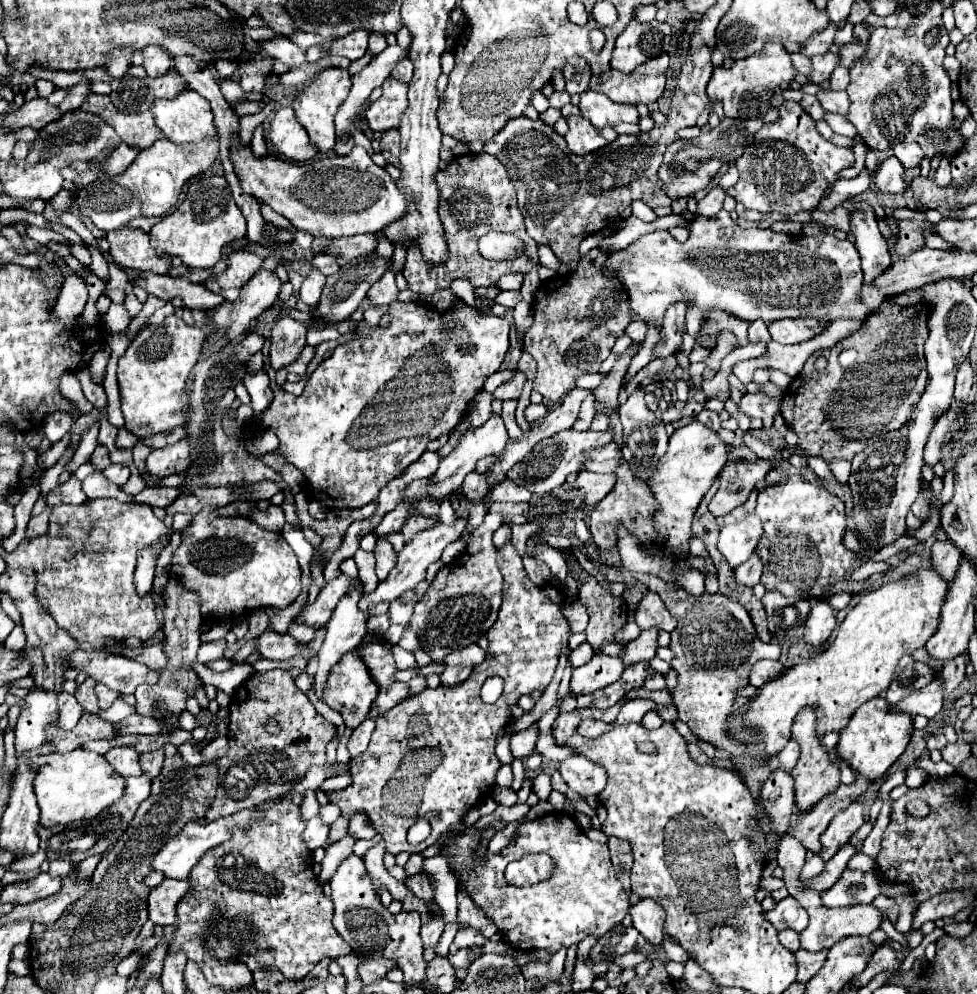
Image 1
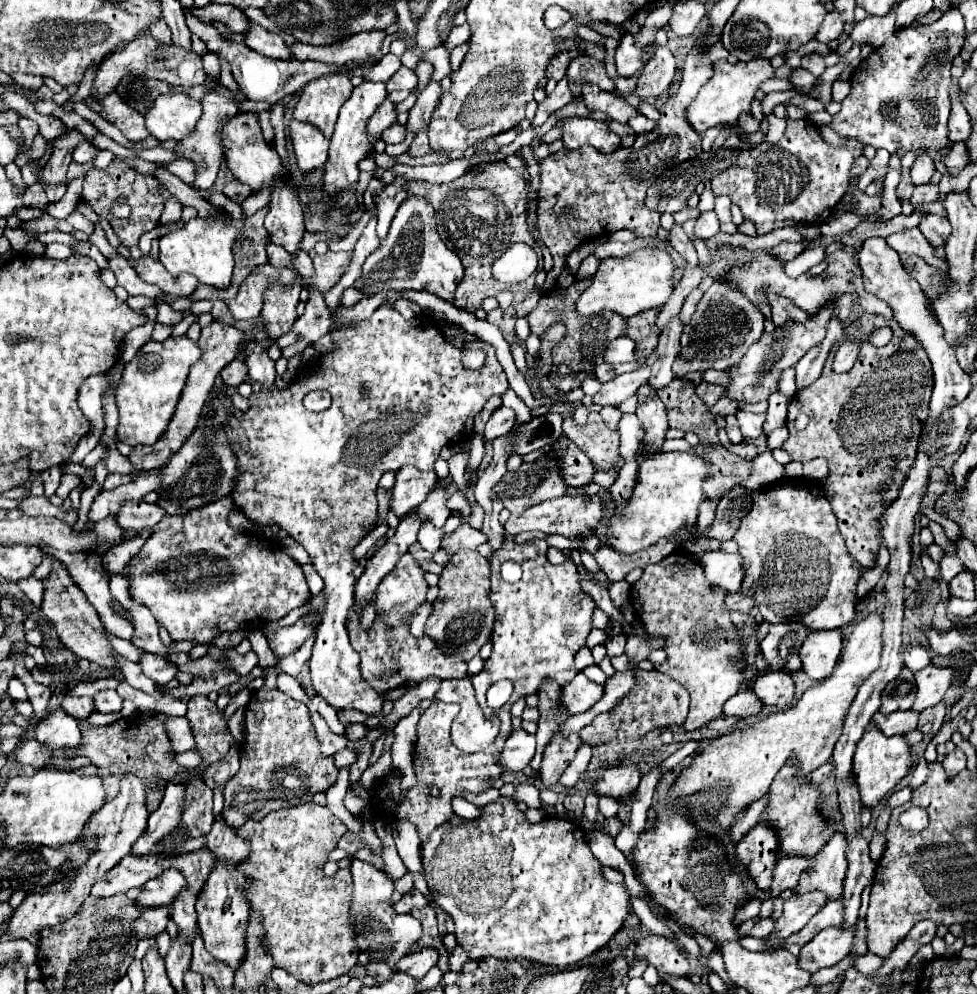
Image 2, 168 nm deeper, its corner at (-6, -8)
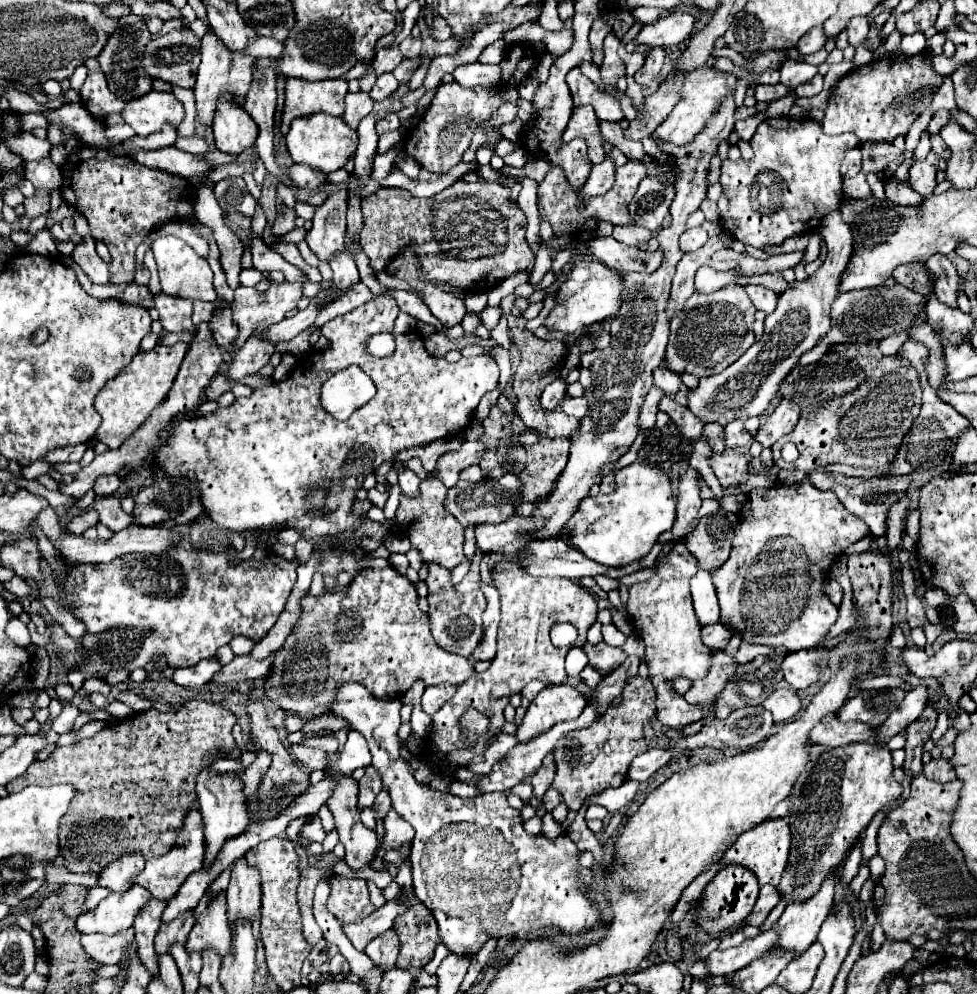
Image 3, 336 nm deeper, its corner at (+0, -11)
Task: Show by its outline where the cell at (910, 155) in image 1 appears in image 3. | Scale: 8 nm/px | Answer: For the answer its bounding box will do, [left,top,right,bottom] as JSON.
[907,161,937,197]

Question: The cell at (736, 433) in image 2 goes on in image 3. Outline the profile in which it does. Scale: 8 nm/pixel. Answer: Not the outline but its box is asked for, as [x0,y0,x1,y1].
[703,423,725,453]

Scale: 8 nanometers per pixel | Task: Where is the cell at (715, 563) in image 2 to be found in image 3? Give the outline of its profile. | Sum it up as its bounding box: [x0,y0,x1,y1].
[691,571,719,627]

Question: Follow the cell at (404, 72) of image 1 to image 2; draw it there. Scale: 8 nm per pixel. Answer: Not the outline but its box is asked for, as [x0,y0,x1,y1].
[387,66,417,92]

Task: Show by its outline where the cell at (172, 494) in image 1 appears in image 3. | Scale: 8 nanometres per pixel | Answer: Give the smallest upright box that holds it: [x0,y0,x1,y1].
[93,497,131,531]

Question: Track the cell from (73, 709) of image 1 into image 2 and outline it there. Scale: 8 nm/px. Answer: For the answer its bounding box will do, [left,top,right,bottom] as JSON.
[35,708,79,748]

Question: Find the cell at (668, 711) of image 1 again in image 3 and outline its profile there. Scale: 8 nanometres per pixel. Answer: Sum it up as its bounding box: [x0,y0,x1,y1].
[553,677,655,811]

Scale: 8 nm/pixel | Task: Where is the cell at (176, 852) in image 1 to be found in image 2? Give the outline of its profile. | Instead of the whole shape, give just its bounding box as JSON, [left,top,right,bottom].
[135,868,187,906]

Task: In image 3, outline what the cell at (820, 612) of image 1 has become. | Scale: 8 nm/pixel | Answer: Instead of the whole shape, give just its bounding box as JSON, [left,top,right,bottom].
[781,647,829,691]

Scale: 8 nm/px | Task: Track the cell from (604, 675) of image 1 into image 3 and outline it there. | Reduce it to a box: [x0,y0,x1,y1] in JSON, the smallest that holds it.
[515,685,587,743]

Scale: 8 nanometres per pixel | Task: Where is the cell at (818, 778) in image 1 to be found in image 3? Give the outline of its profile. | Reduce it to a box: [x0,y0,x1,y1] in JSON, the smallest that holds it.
[721,819,791,885]

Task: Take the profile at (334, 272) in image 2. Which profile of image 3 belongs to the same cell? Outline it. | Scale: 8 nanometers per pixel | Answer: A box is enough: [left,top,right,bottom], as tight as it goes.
[231,281,303,349]

